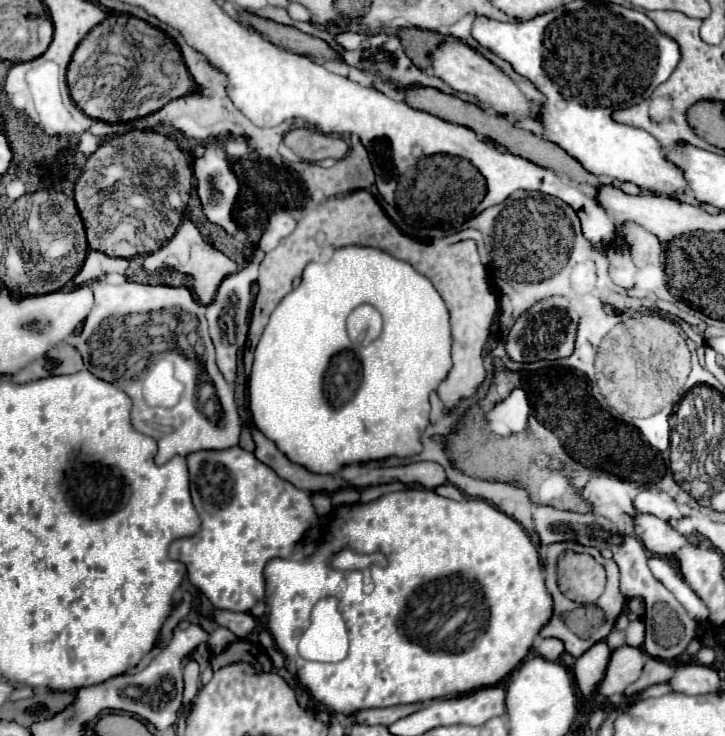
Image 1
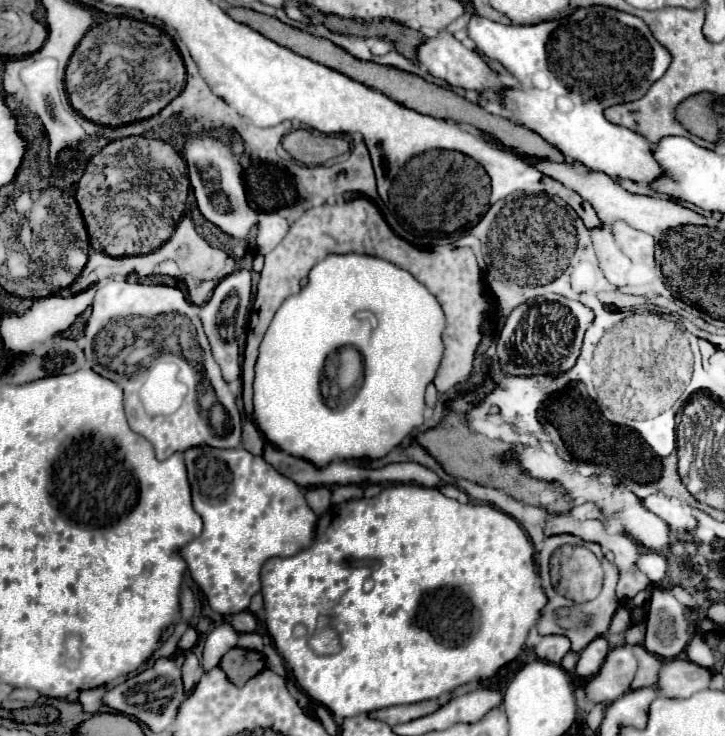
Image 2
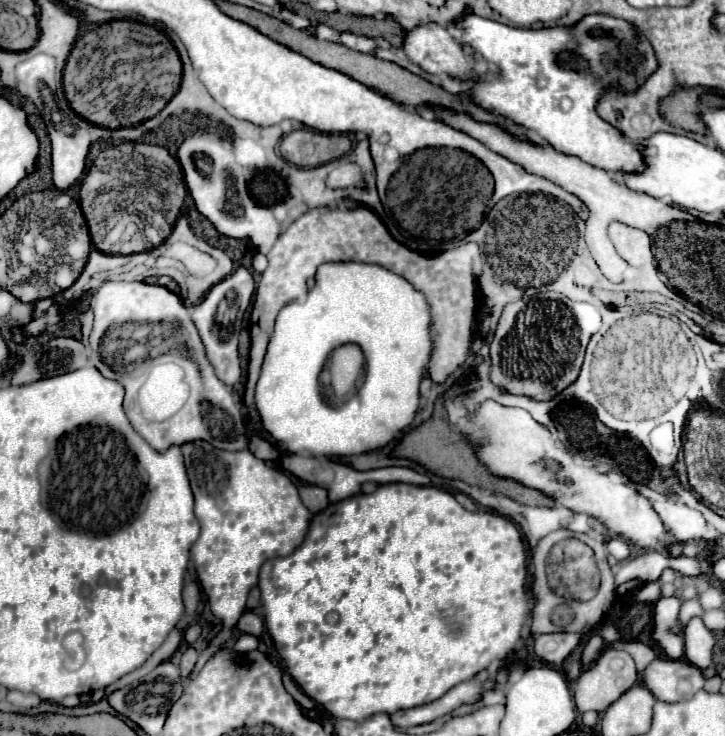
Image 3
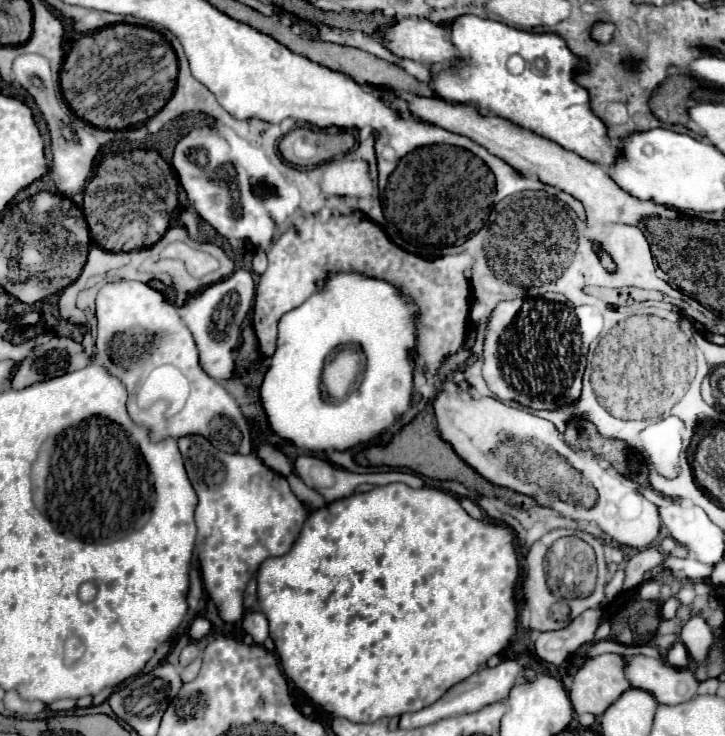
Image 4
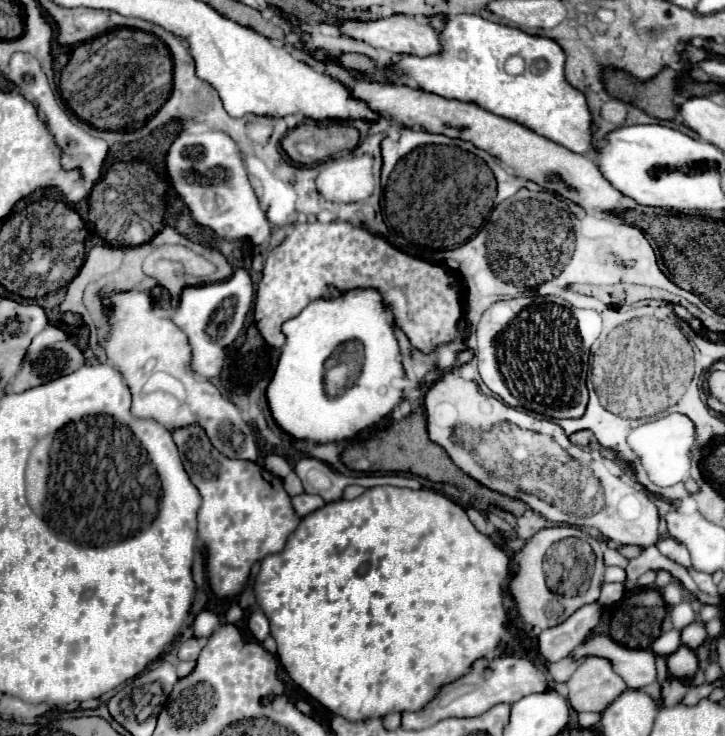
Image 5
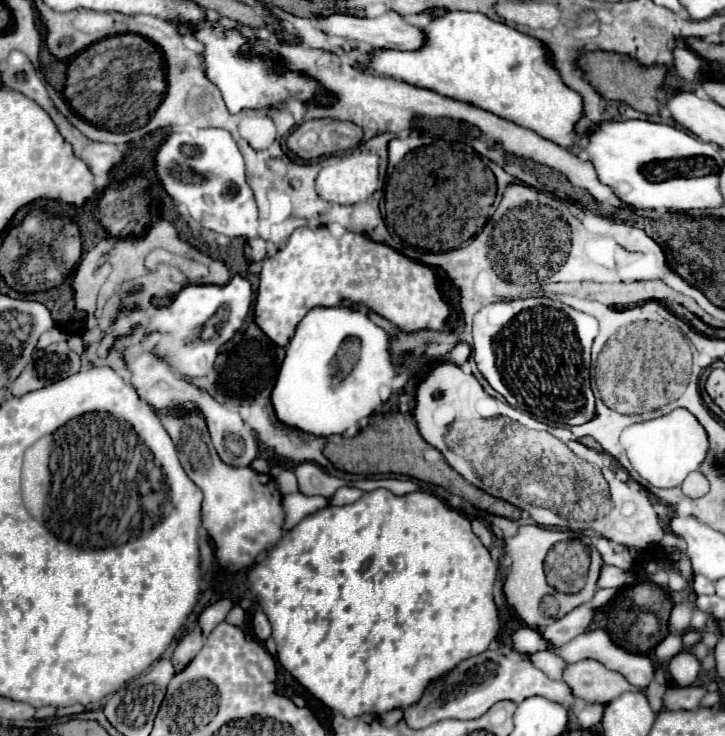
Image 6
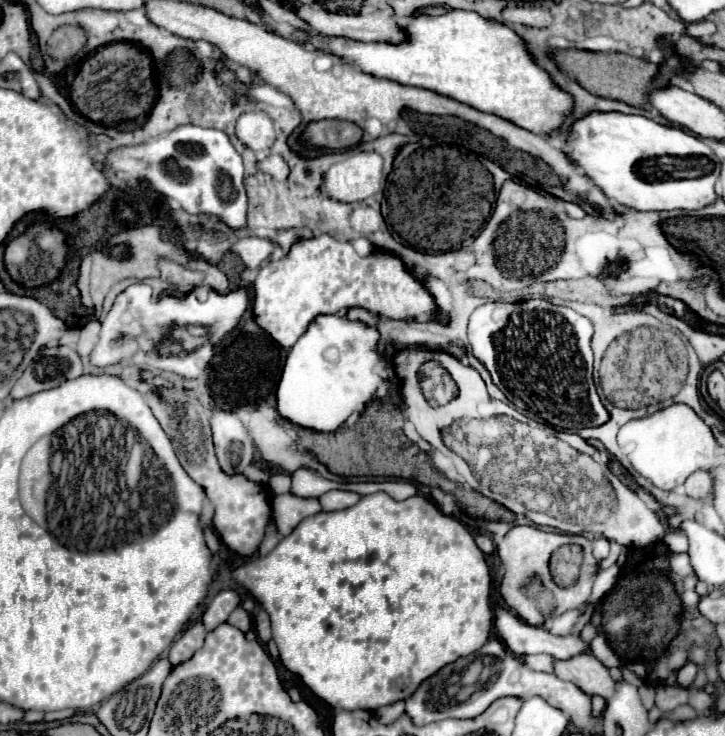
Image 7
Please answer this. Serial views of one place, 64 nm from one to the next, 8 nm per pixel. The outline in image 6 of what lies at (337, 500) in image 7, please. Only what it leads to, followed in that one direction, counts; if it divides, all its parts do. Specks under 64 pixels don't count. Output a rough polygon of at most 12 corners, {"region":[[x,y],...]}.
{"region":[[345,486],[328,498],[330,506],[356,502],[363,491]]}

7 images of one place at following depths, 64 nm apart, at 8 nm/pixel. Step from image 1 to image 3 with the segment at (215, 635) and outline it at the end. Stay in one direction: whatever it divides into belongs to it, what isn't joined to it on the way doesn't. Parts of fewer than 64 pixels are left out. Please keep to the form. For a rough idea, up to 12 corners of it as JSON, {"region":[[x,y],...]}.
{"region":[[180,446],[200,536],[192,558],[231,649],[268,558],[292,554],[312,514],[250,450]]}

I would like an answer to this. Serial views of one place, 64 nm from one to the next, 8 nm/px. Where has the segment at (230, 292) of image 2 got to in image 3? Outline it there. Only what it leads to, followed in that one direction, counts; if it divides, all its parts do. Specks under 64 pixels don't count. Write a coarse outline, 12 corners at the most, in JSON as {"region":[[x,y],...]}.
{"region":[[246,268],[190,308],[216,376],[240,380],[238,334],[256,284]]}

